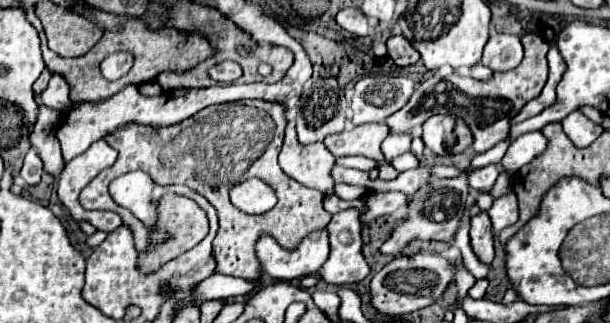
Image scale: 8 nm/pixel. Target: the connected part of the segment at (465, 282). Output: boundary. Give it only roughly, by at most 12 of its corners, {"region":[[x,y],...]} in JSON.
{"region":[[462,258],[456,260],[456,302],[466,298],[468,288],[476,282],[472,274],[462,264]]}

